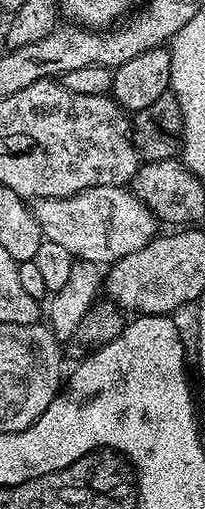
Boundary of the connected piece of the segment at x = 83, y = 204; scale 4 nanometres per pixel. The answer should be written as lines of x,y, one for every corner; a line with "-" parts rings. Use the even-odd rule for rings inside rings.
88,187
71,197
39,199
32,204
45,239
64,245
74,260
102,265
117,263
127,253
143,249
159,234
159,220
148,205
125,187

